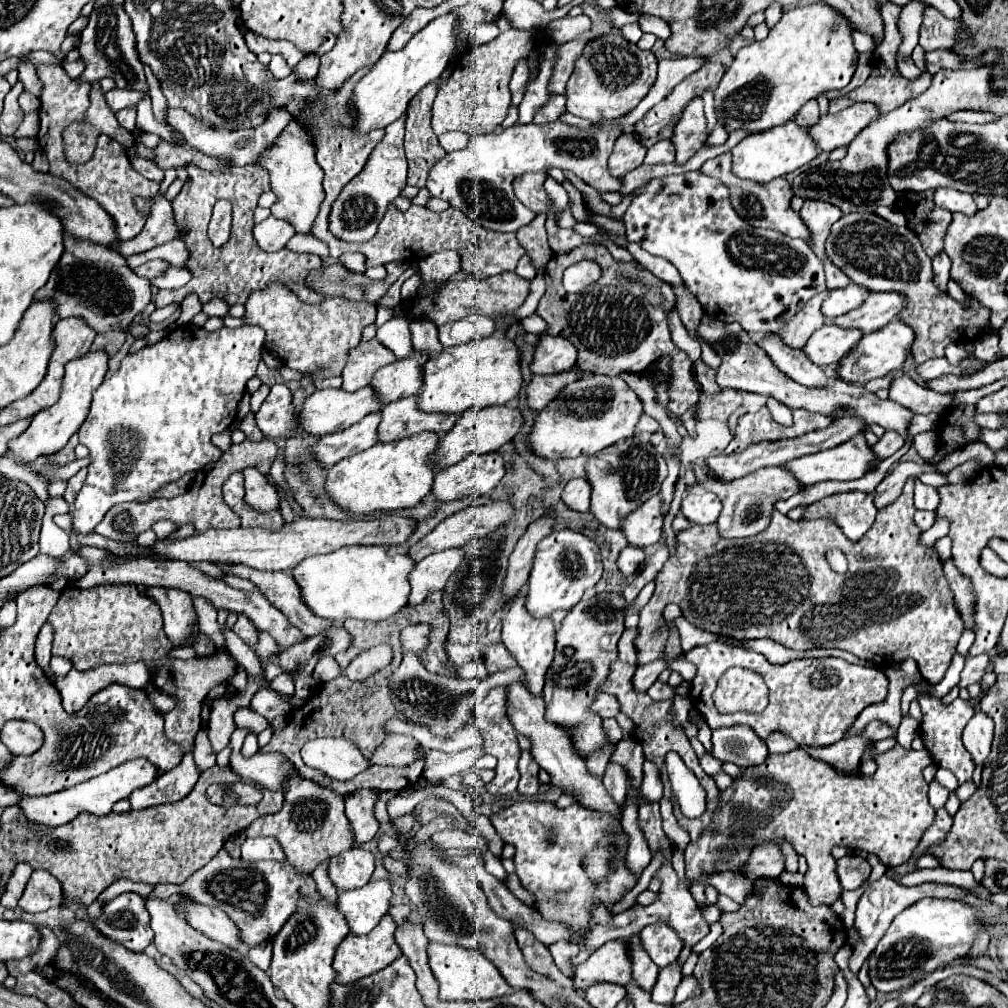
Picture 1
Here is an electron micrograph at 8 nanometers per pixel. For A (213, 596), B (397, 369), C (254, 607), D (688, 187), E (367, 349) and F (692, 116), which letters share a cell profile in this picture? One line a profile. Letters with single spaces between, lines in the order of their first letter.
A C
B
D
E
F

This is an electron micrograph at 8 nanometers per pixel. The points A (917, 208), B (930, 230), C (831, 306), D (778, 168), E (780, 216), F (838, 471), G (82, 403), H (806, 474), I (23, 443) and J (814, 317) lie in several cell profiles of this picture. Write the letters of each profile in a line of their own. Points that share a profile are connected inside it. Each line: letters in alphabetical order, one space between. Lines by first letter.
A B
C
D
E
F H
G I
J

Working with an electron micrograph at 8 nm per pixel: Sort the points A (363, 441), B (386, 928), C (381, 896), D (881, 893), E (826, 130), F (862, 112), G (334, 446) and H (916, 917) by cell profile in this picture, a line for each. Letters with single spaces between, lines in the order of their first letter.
A G
B
C
D
E F
H

